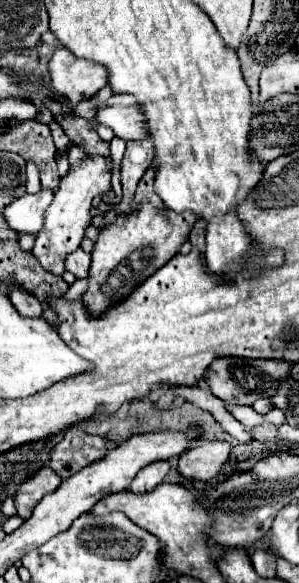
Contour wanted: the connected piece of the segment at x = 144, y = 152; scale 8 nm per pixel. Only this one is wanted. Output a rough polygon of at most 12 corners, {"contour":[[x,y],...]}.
{"contour":[[126,142],[120,170],[124,196],[130,212],[138,182],[154,160],[152,142]]}

